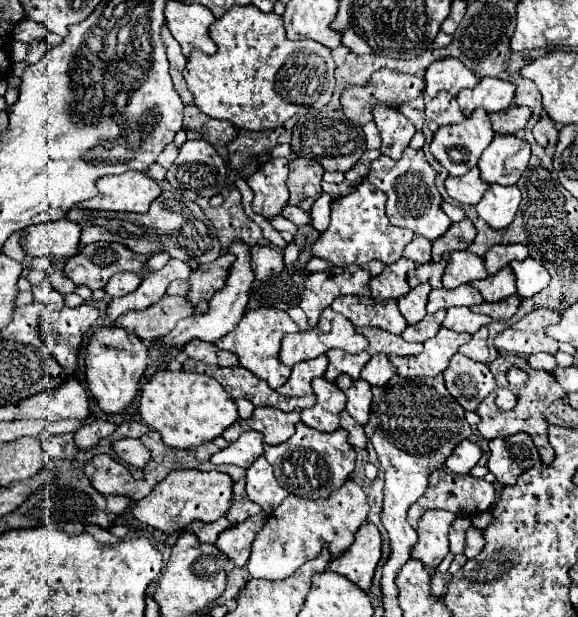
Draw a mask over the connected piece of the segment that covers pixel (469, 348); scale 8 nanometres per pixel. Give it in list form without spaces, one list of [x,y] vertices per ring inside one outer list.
[[[487,327],[479,329],[473,339],[465,345],[459,347],[459,353],[463,353],[465,357],[473,359],[473,361],[487,361],[487,355],[489,355],[489,349],[487,349]]]

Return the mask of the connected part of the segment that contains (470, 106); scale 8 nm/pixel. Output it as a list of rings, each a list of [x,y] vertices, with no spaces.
[[[483,77],[477,83],[477,87],[459,91],[457,101],[459,101],[459,107],[465,113],[465,117],[469,117],[479,107],[489,113],[511,107],[513,93],[515,93],[515,87],[511,83],[507,83],[503,79],[495,79],[495,77]]]

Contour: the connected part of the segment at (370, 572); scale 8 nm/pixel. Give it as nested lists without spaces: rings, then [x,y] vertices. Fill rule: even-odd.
[[[363,523],[355,533],[353,545],[337,559],[331,561],[329,569],[345,575],[365,593],[371,589],[375,569],[381,561],[381,533],[373,523]]]

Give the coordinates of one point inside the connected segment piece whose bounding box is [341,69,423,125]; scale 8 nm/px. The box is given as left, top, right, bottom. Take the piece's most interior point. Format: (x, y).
(386, 86)

